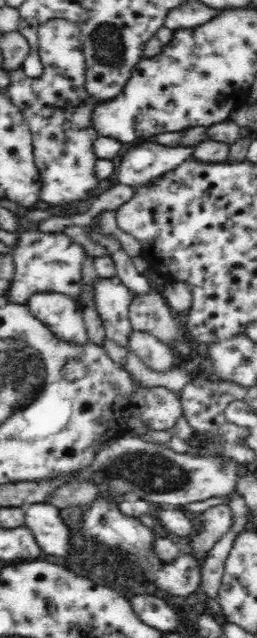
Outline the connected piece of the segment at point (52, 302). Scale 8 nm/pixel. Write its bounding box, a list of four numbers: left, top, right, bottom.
[26,293,90,347]

